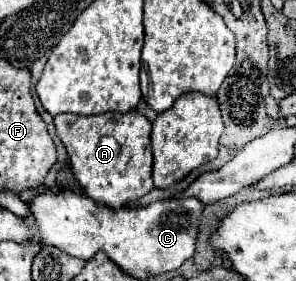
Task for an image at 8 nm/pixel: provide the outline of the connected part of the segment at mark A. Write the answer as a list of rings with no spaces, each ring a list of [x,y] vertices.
[[[137,110],[127,114],[111,112],[97,116],[57,114],[55,130],[69,154],[77,182],[97,204],[121,210],[153,190],[153,152],[149,140],[151,122]]]

